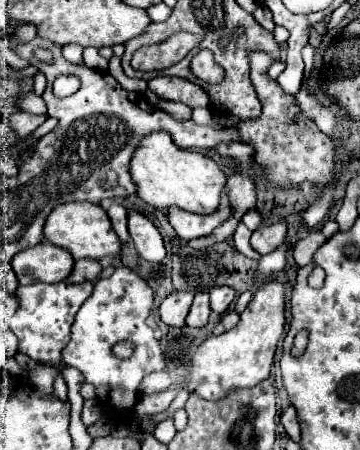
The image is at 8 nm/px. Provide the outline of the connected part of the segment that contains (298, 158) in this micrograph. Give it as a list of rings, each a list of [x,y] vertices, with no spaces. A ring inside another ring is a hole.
[[[252,52],[250,60],[252,60],[250,78],[252,78],[252,84],[262,102],[262,116],[256,120],[238,124],[242,142],[254,146],[254,150],[256,150],[254,160],[266,168],[268,178],[274,180],[276,184],[288,186],[288,184],[300,184],[304,180],[310,180],[318,188],[326,186],[332,178],[332,164],[334,164],[332,140],[326,134],[322,134],[314,122],[304,120],[300,116],[294,96],[284,94],[282,88],[268,78],[266,70],[272,64],[268,54]]]

